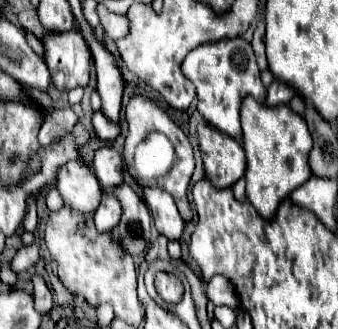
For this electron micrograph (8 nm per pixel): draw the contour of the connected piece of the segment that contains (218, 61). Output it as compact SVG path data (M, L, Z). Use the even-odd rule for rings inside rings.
M243 38L223 40L227 42L225 48L221 48L221 42L203 44L187 54L183 60L183 74L195 84L197 88L197 110L199 114L217 130L239 138L241 136L241 124L239 124L239 106L247 94L257 98L257 102L265 102L265 86L259 78L259 68L255 62L253 48ZM233 62L233 66L231 66Z

